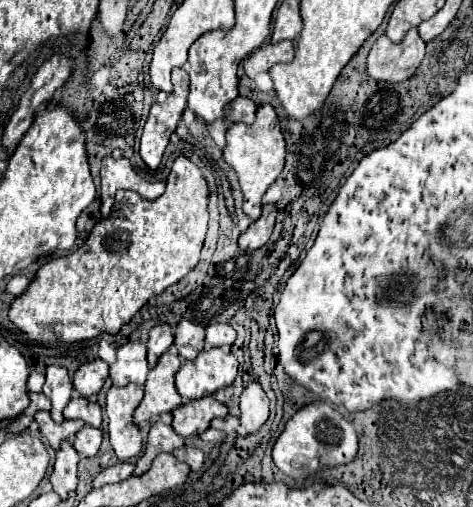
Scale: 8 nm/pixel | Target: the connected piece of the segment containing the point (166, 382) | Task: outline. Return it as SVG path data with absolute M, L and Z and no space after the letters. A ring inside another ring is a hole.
M166 351L154 369L148 373L148 381L144 385L144 399L134 411L134 423L154 419L162 413L174 411L174 407L182 405L182 397L174 387L174 375L180 369L182 359L170 351Z

